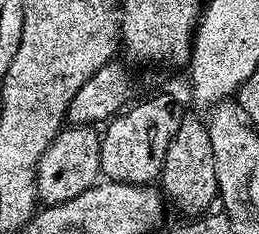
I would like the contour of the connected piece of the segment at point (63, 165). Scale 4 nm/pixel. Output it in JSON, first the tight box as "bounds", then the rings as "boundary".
{"bounds":[37,125,101,207],"boundary":[[[65,125],[37,166],[37,198],[47,207],[71,201],[71,197],[79,197],[79,193],[94,187],[101,178],[101,135],[98,128],[93,125]]]}

